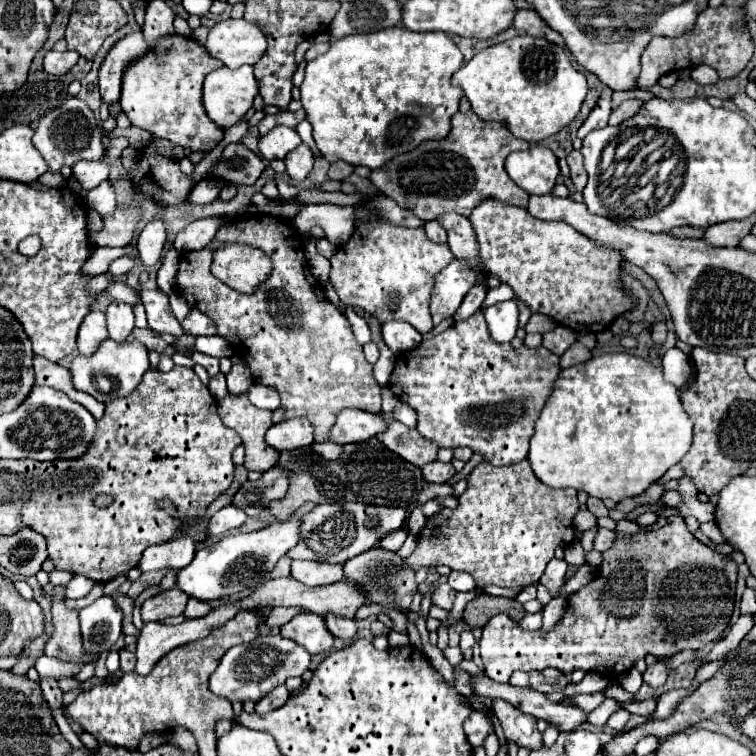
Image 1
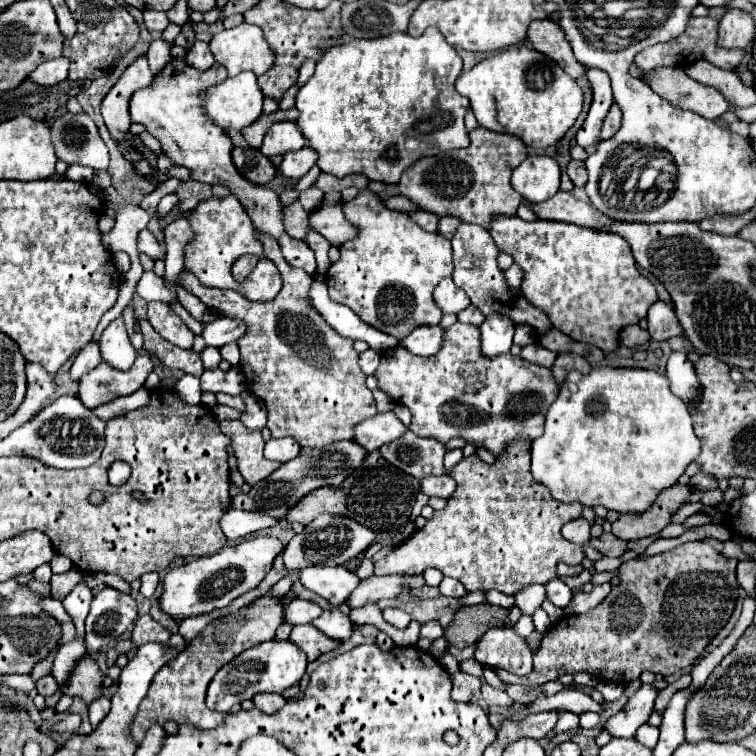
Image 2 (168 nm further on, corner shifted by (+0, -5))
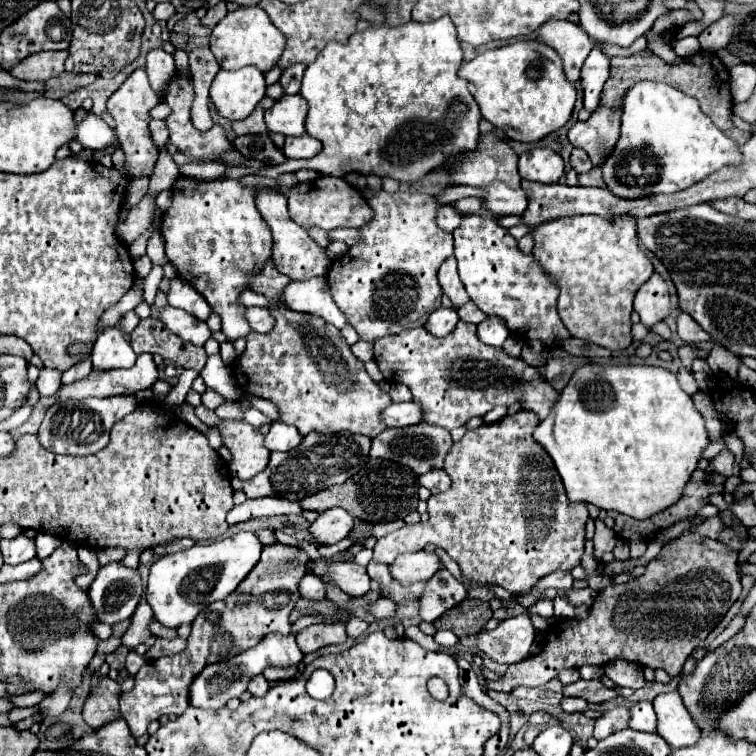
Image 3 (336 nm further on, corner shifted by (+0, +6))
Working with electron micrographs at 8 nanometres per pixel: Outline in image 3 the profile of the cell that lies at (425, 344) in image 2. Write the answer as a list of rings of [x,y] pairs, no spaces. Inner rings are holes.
[[[438,308],[436,312],[430,314],[426,322],[426,330],[432,332],[434,336],[448,336],[458,324],[458,314],[454,308]]]

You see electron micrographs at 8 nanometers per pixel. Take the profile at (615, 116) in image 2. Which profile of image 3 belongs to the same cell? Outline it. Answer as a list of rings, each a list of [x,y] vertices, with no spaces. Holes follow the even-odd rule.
[[[596,108],[584,122],[576,122],[568,130],[568,140],[574,148],[582,148],[594,166],[604,164],[606,156],[612,154],[620,134],[620,108]]]

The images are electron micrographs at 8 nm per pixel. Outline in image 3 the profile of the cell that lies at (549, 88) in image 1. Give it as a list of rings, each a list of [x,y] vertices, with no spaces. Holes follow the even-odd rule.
[[[518,40],[510,46],[486,50],[478,54],[474,60],[464,62],[458,70],[458,76],[468,80],[470,94],[476,98],[482,116],[500,132],[504,132],[506,138],[518,140],[518,142],[538,142],[550,132],[562,128],[570,116],[576,102],[576,90],[574,86],[564,78],[562,72],[562,60],[560,56],[546,44],[530,42],[530,40]]]

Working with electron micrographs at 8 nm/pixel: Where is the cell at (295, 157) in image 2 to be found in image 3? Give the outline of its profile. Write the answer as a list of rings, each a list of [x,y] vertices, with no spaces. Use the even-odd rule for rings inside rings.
[[[302,134],[302,136],[288,136],[282,152],[286,154],[286,158],[314,158],[320,152],[320,148],[322,148],[320,140]]]

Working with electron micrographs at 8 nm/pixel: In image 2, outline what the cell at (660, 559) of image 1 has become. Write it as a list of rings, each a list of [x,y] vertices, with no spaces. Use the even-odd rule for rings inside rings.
[[[688,541],[666,553],[630,559],[620,565],[620,583],[612,587],[610,595],[600,605],[584,615],[562,617],[556,625],[550,627],[550,631],[542,639],[540,649],[534,653],[532,673],[528,673],[526,677],[516,677],[508,671],[498,671],[498,675],[504,675],[502,679],[506,683],[536,687],[546,681],[556,681],[564,673],[576,671],[588,671],[602,681],[630,683],[636,681],[642,671],[662,673],[668,677],[684,667],[690,667],[696,663],[714,635],[718,635],[718,631],[728,623],[734,611],[734,603],[738,597],[736,563],[738,559],[726,559],[724,555],[716,553],[706,541]]]

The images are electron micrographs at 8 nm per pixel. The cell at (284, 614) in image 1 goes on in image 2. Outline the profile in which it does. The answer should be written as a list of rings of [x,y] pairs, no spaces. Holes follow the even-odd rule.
[[[292,599],[284,607],[284,623],[288,623],[288,625],[312,623],[320,613],[322,613],[322,609],[316,603],[304,601],[304,599]]]

